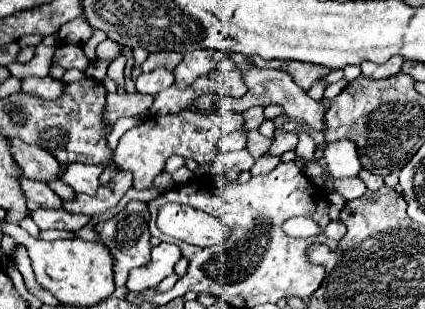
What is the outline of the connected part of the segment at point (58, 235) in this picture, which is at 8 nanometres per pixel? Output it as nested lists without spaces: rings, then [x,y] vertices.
[[[41,230],[40,238],[42,240],[71,239],[75,238],[75,234],[64,230]]]

